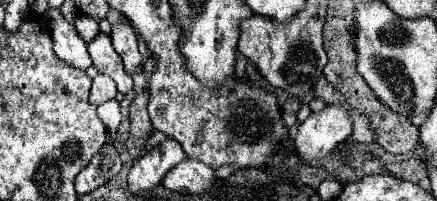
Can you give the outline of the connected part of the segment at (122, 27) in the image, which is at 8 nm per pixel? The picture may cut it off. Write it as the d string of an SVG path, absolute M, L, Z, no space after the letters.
M126 18L122 22L116 22L112 26L112 34L110 36L112 36L114 50L124 60L126 72L132 74L136 70L136 66L140 66L140 62L142 62L142 56L140 56L140 50L138 50L138 38L134 34L132 24Z

